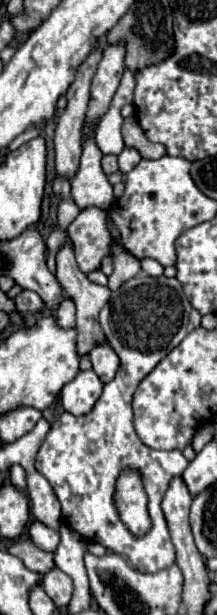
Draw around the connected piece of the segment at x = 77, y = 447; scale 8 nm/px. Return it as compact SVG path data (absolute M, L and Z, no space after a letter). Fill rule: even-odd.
M138 274L112 292L108 304L100 310L100 326L108 344L120 358L120 368L112 382L104 386L94 410L84 416L64 412L50 428L36 456L36 470L50 482L62 504L62 522L84 536L86 542L100 542L108 550L124 556L140 572L156 572L174 564L174 546L160 502L172 478L182 476L188 460L182 452L164 452L148 448L134 432L132 396L140 380L168 356L186 336L200 326L200 314L192 308L176 278ZM124 470L140 472L148 496L148 514L152 526L146 534L134 536L120 520L116 508L116 480Z

